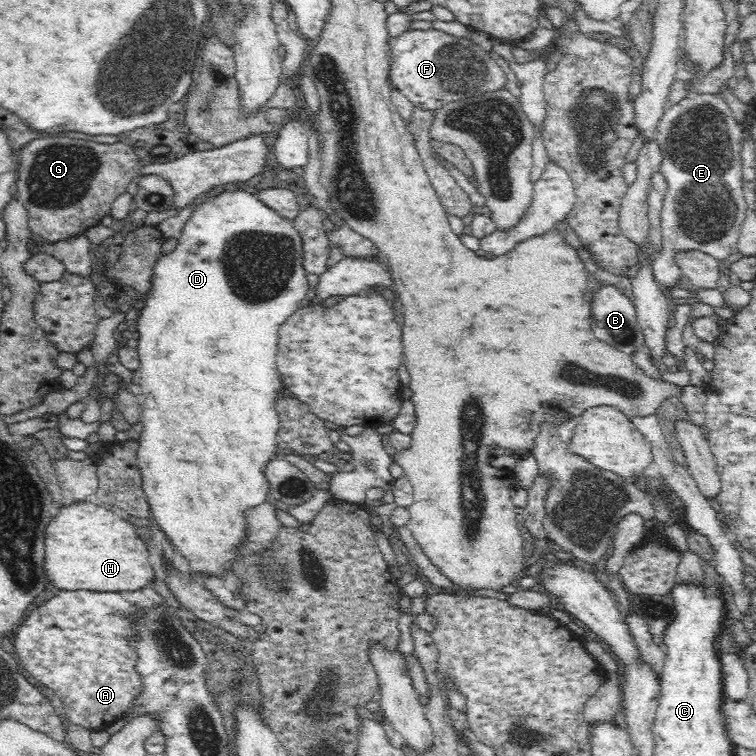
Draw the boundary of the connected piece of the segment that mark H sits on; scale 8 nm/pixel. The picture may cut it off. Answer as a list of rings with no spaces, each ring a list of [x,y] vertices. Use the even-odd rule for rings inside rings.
[[[77,501],[63,506],[46,528],[46,574],[60,590],[126,592],[151,586],[154,569],[148,561],[148,547],[135,525],[110,506]]]

